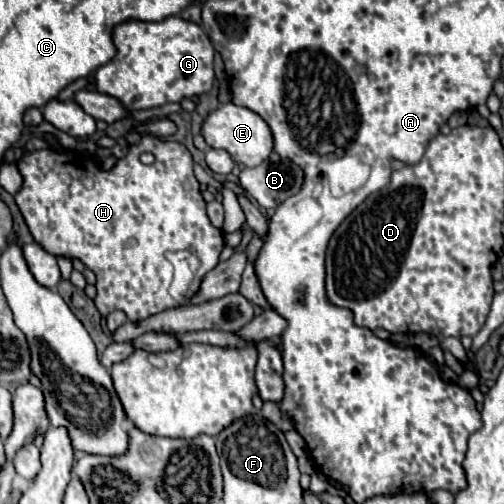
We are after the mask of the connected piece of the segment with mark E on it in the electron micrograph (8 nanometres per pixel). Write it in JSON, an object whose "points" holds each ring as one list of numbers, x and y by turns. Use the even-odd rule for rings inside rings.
{"points":[[233,102,221,104,215,110,211,110,205,116,203,124,201,124,201,134,203,134,205,142,207,142,207,146,227,150,231,154,231,158,237,164,243,164,243,166,257,166,257,164,261,164,273,150,271,130,265,124,265,120,259,114,251,112,249,108,237,106]]}

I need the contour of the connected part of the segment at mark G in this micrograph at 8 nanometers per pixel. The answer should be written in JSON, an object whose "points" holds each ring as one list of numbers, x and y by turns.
{"points":[[169,16,161,22,125,22,113,28,117,54,95,70,95,86,101,94,117,98,125,110,149,110,169,102,181,102,213,86,213,46,207,34,189,20]]}

